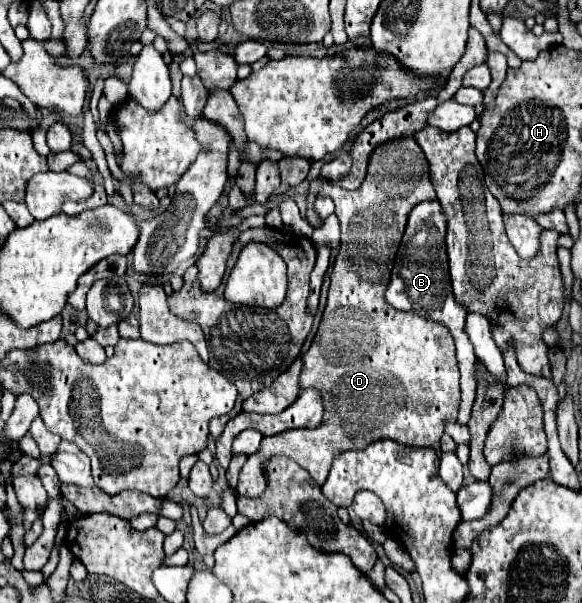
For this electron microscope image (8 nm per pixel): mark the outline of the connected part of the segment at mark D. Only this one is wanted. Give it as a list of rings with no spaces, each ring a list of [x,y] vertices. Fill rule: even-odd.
[[[412,137],[390,139],[372,151],[366,177],[358,189],[346,191],[342,187],[334,187],[332,183],[324,183],[322,193],[332,197],[336,203],[336,217],[340,221],[342,239],[334,261],[334,271],[330,273],[328,303],[320,327],[310,349],[302,357],[300,389],[310,389],[312,385],[320,391],[324,403],[324,421],[316,429],[290,429],[272,437],[264,437],[260,451],[250,455],[240,471],[240,481],[236,487],[238,495],[254,497],[264,493],[260,463],[272,455],[288,455],[320,485],[326,481],[334,455],[348,449],[364,449],[370,441],[394,439],[404,445],[432,447],[440,455],[440,437],[444,435],[444,427],[446,423],[454,423],[458,415],[460,371],[456,365],[454,339],[450,331],[428,317],[390,307],[384,297],[408,213],[414,205],[436,199],[428,161],[420,145]]]

